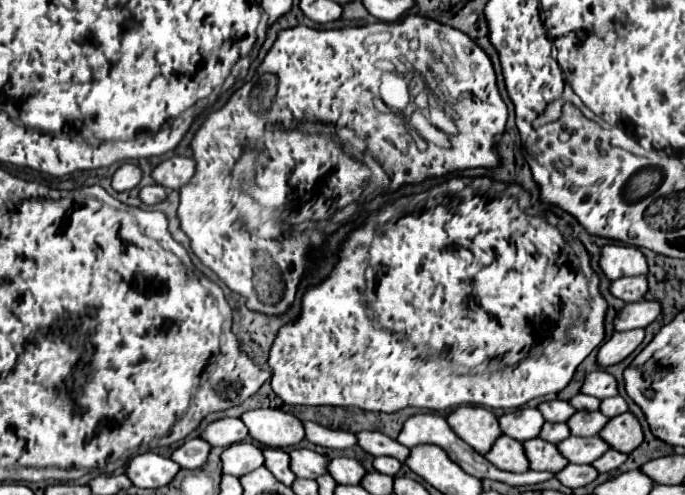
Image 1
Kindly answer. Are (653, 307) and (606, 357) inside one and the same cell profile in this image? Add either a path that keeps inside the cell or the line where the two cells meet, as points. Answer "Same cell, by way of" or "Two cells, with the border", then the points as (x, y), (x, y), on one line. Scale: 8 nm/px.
Two cells, with the border (616, 331), (634, 330), (635, 328), (645, 329)

